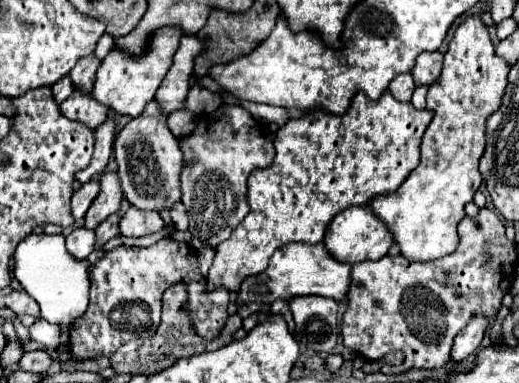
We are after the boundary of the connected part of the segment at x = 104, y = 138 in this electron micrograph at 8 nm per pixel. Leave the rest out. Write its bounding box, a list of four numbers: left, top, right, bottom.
[75,120,115,184]

